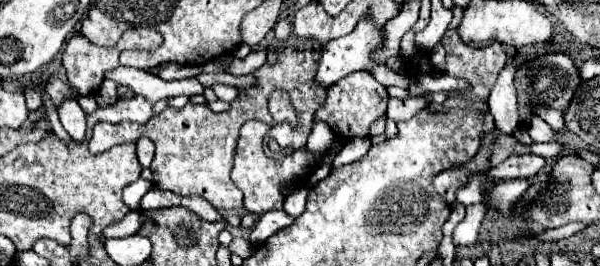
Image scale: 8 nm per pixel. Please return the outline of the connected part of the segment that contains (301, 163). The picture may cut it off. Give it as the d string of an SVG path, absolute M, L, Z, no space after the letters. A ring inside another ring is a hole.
M247 122L241 128L237 152L235 152L235 166L231 170L231 180L235 186L245 194L245 208L253 214L265 214L269 210L281 210L283 208L283 188L289 184L303 182L313 168L315 158L309 156L309 152L297 150L283 160L267 158L263 152L263 136L269 132L269 124L263 122Z

